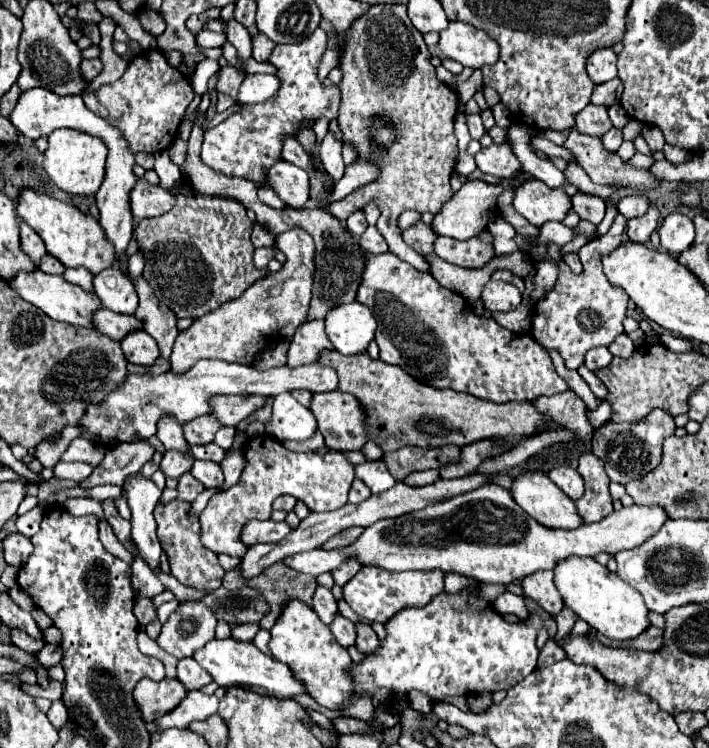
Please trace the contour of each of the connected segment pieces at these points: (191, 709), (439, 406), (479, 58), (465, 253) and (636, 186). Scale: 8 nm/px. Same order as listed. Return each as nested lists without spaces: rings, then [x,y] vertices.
[[[198,690],[188,692],[186,698],[168,714],[156,718],[156,728],[158,732],[168,730],[168,728],[188,728],[190,722],[194,720],[204,720],[218,710],[218,698],[216,696],[206,696]]]
[[[324,350],[318,356],[318,364],[334,368],[340,380],[338,390],[358,398],[366,414],[366,436],[370,442],[376,442],[384,454],[396,452],[406,444],[420,448],[456,444],[462,448],[484,438],[508,440],[508,436],[534,434],[550,426],[550,420],[536,412],[530,402],[496,404],[456,390],[430,388],[420,384],[420,380],[414,376],[408,376],[404,368],[396,364],[384,364],[380,358],[374,360],[368,352],[340,356],[340,352]]]
[[[450,22],[448,28],[440,32],[438,48],[448,58],[470,68],[482,68],[498,60],[498,44],[482,30],[464,22]]]
[[[440,236],[434,242],[434,254],[438,254],[442,260],[450,264],[458,264],[464,268],[480,268],[494,256],[494,248],[490,244],[480,242],[478,238],[452,240]]]
[[[572,128],[564,146],[574,152],[576,162],[596,184],[620,184],[632,188],[634,192],[648,190],[658,184],[648,170],[630,168],[620,160],[618,154],[610,154],[608,150],[604,150],[600,138],[596,136],[580,134],[576,128]]]

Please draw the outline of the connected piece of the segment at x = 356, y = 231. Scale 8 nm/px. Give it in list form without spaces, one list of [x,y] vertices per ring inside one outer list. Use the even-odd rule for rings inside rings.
[[[358,210],[358,212],[354,212],[348,220],[346,220],[346,226],[348,226],[348,230],[352,232],[352,236],[354,238],[358,238],[364,230],[366,230],[366,216],[364,216],[364,212],[362,210]]]

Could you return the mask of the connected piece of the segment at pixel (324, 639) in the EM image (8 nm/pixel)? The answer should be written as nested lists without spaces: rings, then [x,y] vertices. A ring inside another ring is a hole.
[[[288,600],[270,634],[272,656],[276,656],[276,660],[288,664],[294,670],[296,678],[306,684],[308,694],[320,706],[328,710],[338,710],[344,700],[354,692],[352,680],[346,674],[352,658],[348,656],[346,648],[336,642],[330,628],[316,616],[316,612],[308,604],[304,604],[302,600]]]

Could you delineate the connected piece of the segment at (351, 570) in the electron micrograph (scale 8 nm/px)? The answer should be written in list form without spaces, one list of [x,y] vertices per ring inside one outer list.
[[[348,560],[344,566],[340,566],[340,568],[336,568],[336,570],[332,572],[334,582],[336,582],[338,586],[348,584],[348,580],[352,580],[352,576],[354,576],[360,568],[362,568],[362,566],[360,566],[356,560]]]

